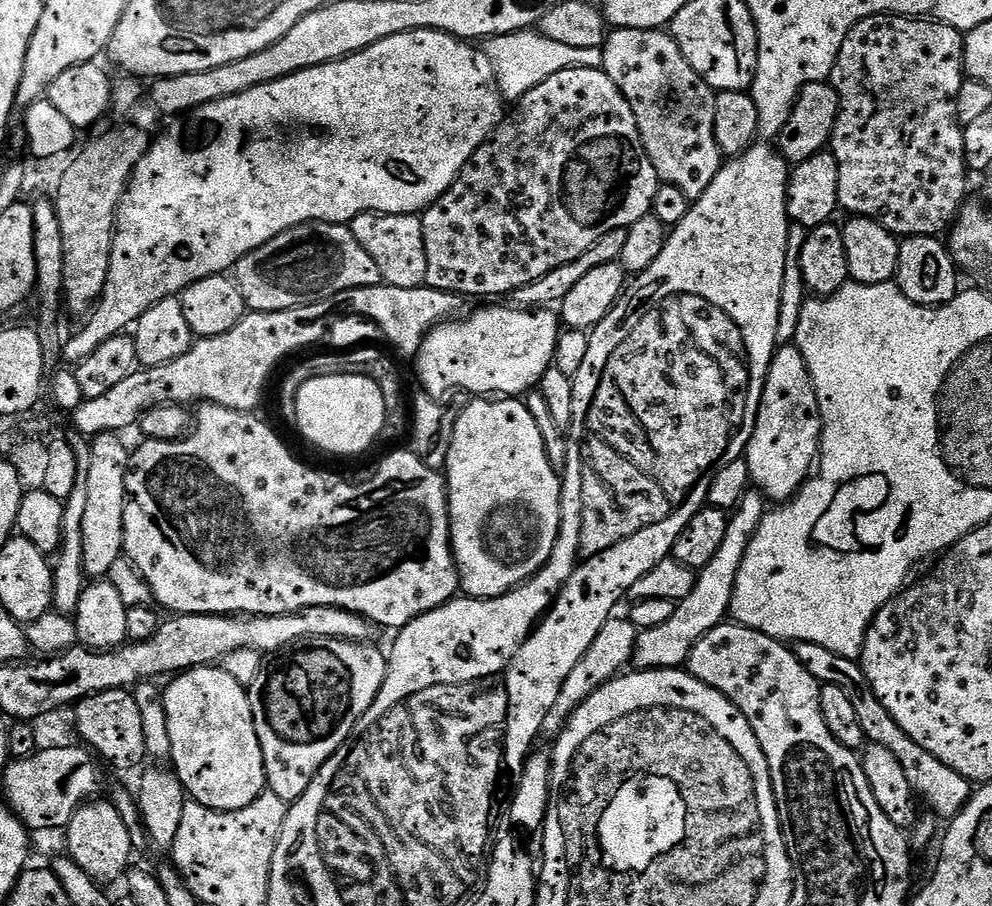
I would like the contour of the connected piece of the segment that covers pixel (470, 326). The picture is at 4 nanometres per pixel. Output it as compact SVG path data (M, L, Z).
M496 302L493 308L480 308L477 312L469 314L465 320L461 318L453 318L446 320L444 323L433 328L431 332L425 336L422 346L420 347L420 353L414 358L414 364L416 364L416 372L420 375L420 384L425 393L433 398L445 398L451 392L473 392L471 395L476 398L492 398L499 394L504 398L520 398L525 394L533 391L539 385L542 374L546 374L548 368L553 367L554 361L552 360L556 356L556 343L560 340L560 328L562 329L562 321L552 308L517 308L515 306L507 306L503 308L503 303Z

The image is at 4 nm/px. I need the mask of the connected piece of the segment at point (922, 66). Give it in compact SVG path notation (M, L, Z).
M891 14L866 18L854 25L850 34L846 34L846 42L842 42L842 50L838 50L838 58L834 62L834 70L830 77L832 87L840 96L840 113L832 131L830 151L838 162L838 202L843 211L848 211L848 214L852 216L865 216L871 220L877 220L883 228L890 230L897 238L906 236L939 237L941 234L947 233L956 223L956 215L969 199L968 176L970 177L964 149L964 129L956 113L958 94L966 79L964 38L965 33L941 24L939 20Z

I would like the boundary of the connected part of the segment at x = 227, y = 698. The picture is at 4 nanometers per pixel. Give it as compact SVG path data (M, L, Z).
M220 666L189 668L172 682L169 688L163 689L166 726L170 726L170 764L177 778L184 783L185 793L195 803L219 812L233 812L250 806L250 802L266 790L266 781L262 746L254 730L254 714L246 688Z

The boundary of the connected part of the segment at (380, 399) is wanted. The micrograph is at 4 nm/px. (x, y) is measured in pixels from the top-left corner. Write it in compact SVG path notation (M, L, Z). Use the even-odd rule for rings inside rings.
M323 376L306 382L296 392L296 424L316 448L336 456L360 456L376 439L381 439L386 402L381 385L365 376Z

